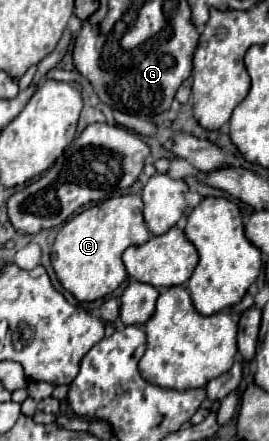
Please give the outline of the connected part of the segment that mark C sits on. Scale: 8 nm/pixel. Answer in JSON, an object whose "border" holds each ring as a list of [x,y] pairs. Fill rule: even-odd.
{"border":[[[118,195],[84,209],[62,225],[52,245],[50,261],[62,287],[78,301],[96,301],[118,289],[126,279],[126,267],[122,263],[124,249],[130,245],[142,245],[152,237],[144,223],[142,207],[144,203],[140,195]]]}

